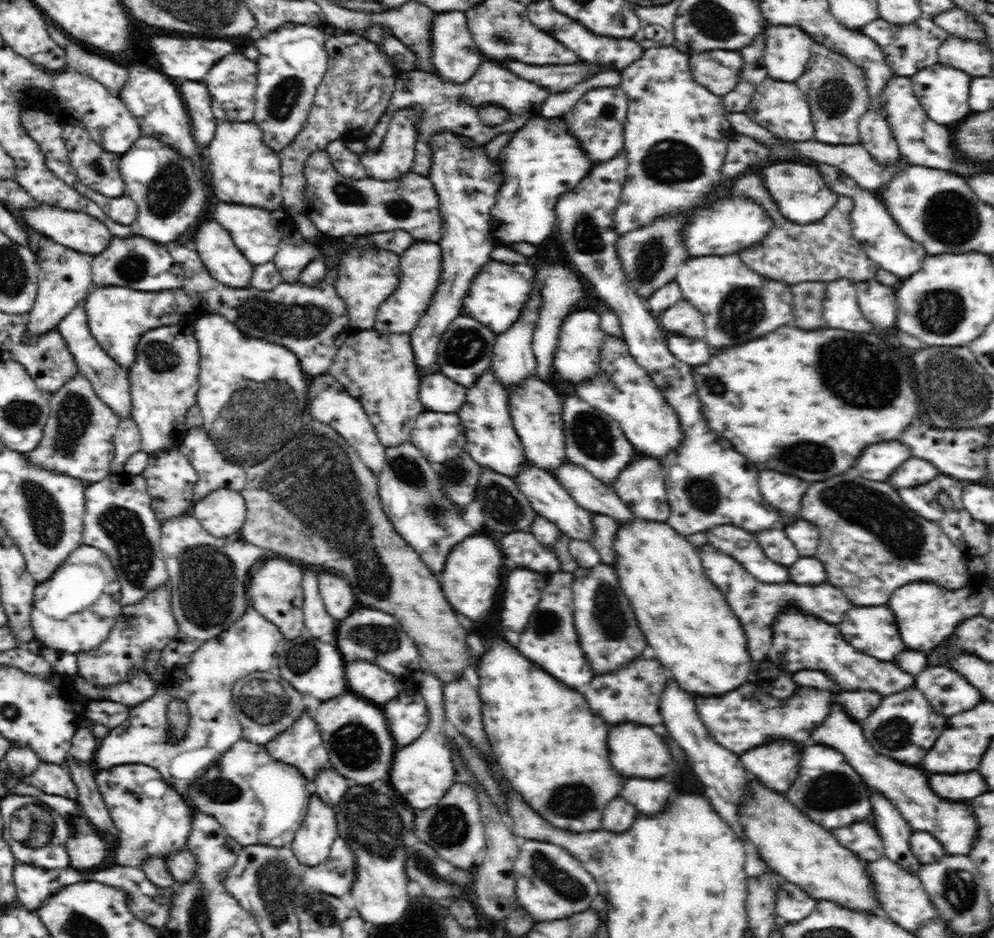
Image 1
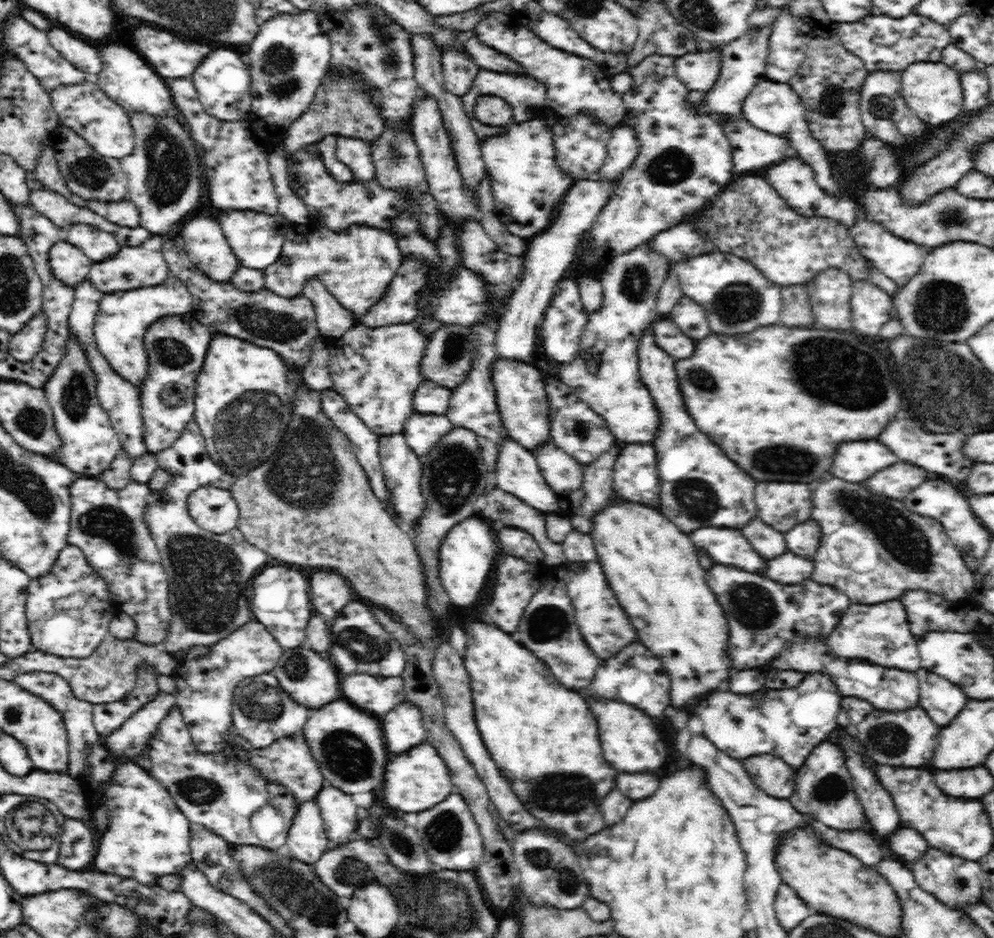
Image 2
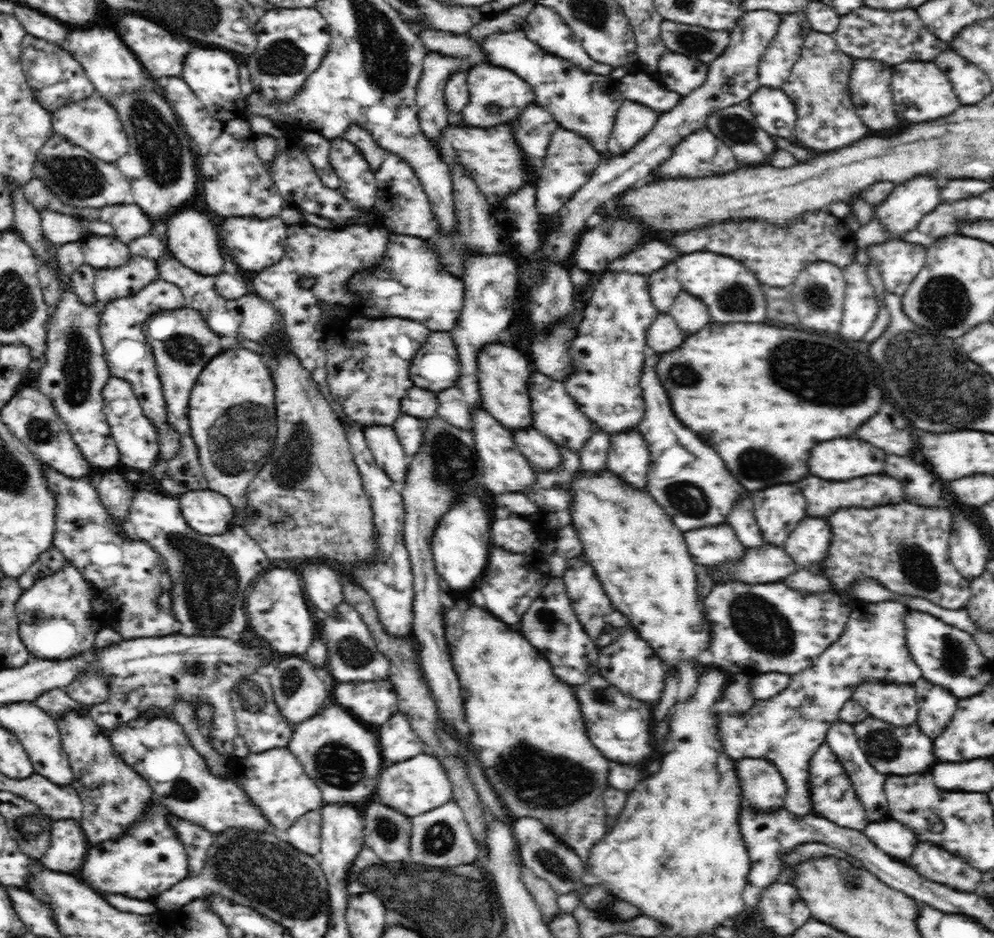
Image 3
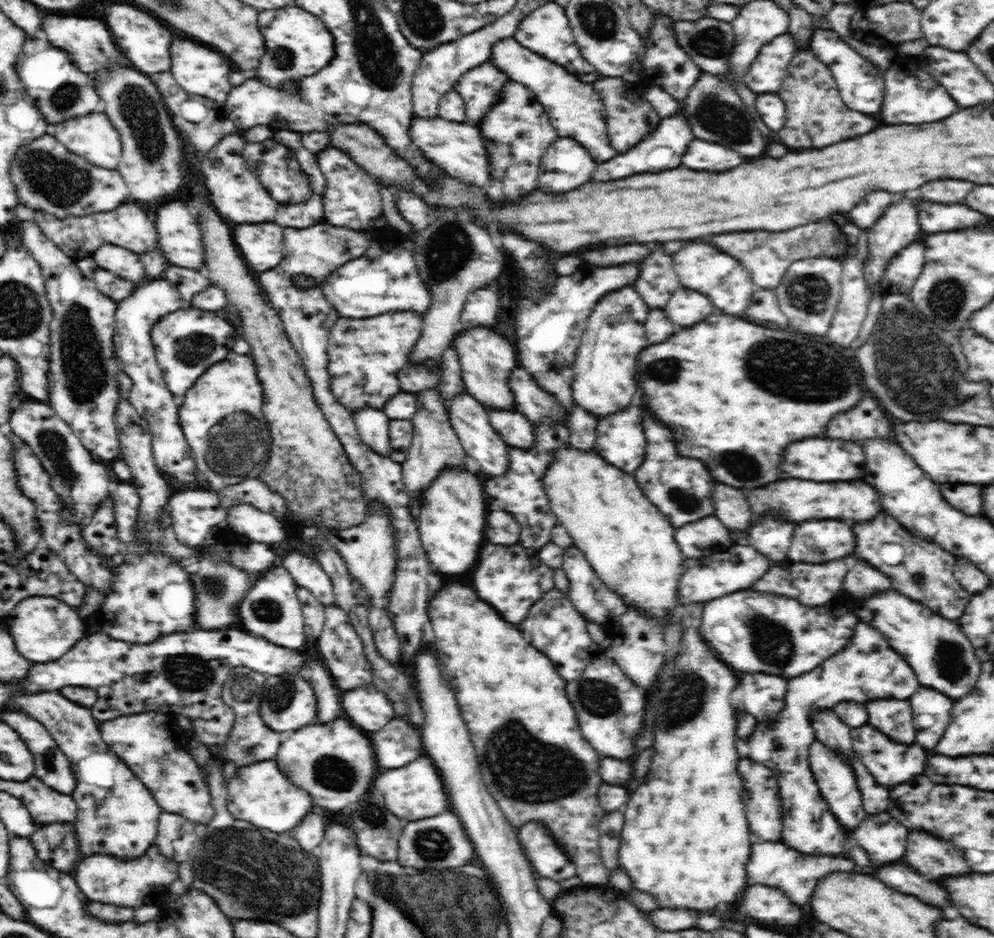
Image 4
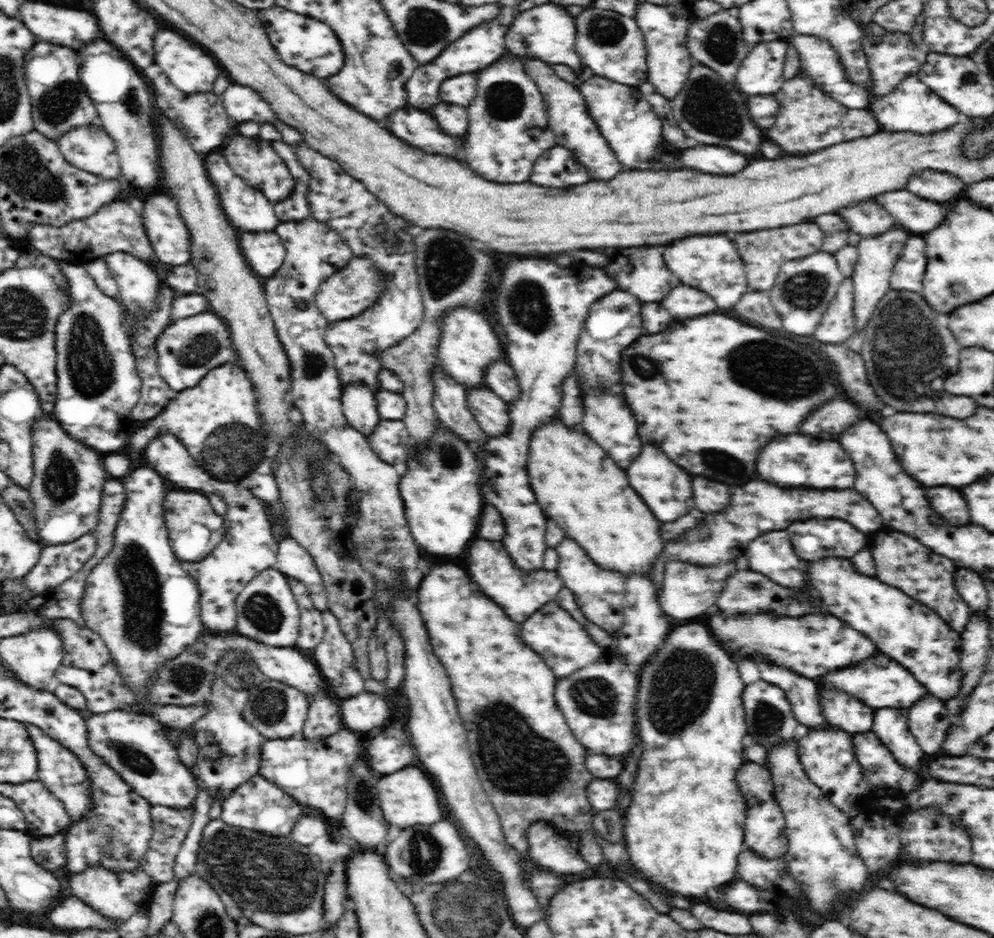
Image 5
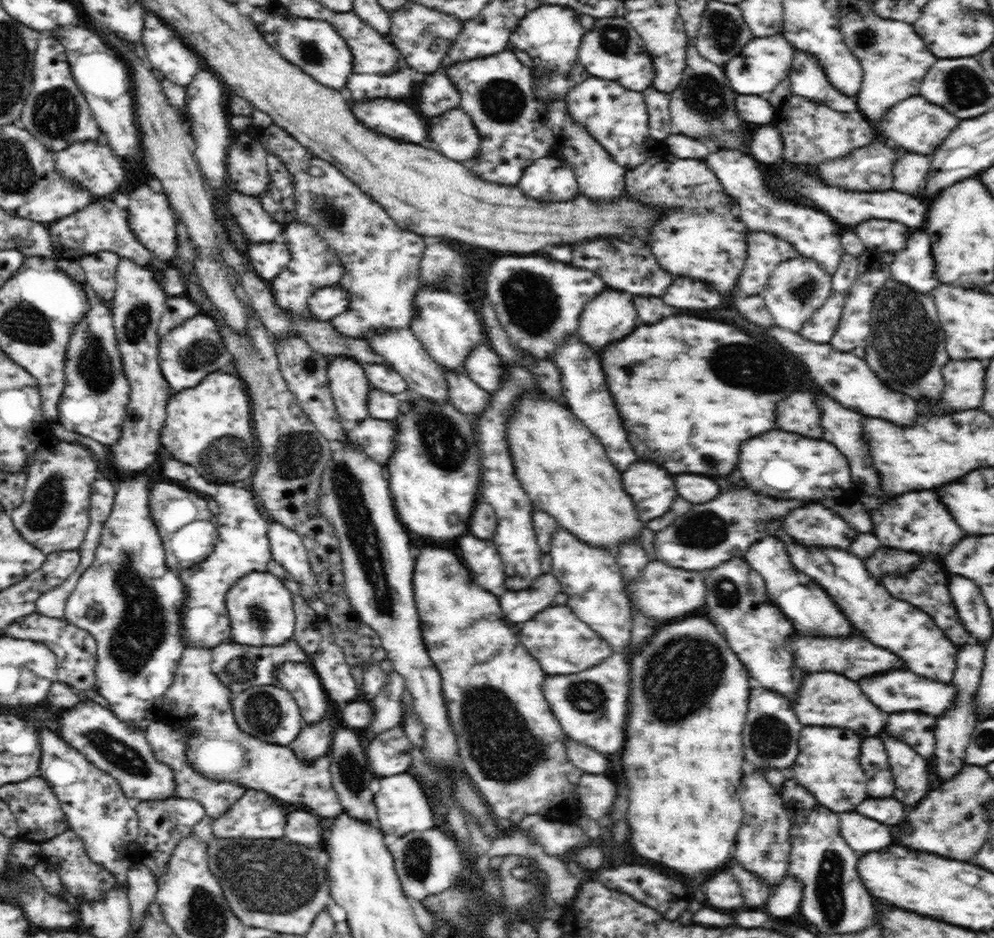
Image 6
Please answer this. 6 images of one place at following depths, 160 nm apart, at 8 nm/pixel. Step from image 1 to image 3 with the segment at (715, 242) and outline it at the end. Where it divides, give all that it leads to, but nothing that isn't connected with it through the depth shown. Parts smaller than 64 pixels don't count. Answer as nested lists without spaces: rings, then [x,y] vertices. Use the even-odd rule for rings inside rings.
[[[652,240],[648,244],[644,244],[640,250],[634,250],[630,254],[625,254],[616,262],[612,261],[608,266],[610,270],[626,270],[632,274],[646,274],[656,272],[658,268],[662,268],[668,262],[674,262],[678,258],[676,250],[670,248],[664,240]]]

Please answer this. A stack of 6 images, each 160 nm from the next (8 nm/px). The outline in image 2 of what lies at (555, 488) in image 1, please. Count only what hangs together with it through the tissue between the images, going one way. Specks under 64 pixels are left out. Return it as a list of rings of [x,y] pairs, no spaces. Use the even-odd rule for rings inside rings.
[[[506,437],[505,441],[501,442],[500,454],[497,456],[493,472],[496,475],[496,484],[500,490],[517,496],[543,514],[558,514],[561,498],[550,488],[542,476],[537,458],[510,437]]]

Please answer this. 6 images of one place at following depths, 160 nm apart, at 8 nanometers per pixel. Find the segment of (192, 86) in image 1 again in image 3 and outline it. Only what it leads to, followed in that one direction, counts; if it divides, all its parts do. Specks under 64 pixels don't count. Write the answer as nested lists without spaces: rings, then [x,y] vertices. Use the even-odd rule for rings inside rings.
[[[182,77],[158,78],[158,86],[164,92],[164,99],[174,109],[177,119],[187,136],[194,142],[200,154],[208,154],[213,140],[222,134],[225,122],[212,118],[202,101]]]

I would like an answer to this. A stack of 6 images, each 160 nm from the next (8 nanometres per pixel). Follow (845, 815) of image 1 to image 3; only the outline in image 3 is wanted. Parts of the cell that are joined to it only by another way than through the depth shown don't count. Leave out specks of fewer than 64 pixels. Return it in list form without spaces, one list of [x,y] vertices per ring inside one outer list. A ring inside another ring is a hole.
[[[825,742],[821,744],[812,755],[809,762],[809,786],[811,790],[811,805],[813,814],[824,817],[835,825],[846,829],[863,832],[865,826],[869,824],[870,818],[866,816],[867,811],[858,800],[856,792],[850,778],[839,761],[839,758],[830,750],[830,746]]]

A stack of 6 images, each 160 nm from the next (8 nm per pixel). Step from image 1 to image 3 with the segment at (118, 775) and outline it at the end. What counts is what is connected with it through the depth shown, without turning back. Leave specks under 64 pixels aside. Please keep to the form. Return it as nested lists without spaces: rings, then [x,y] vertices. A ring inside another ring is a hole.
[[[152,800],[120,838],[89,847],[79,878],[102,896],[122,894],[144,901],[156,898],[176,882],[188,878],[190,870],[189,855],[174,831],[173,820],[179,818]]]

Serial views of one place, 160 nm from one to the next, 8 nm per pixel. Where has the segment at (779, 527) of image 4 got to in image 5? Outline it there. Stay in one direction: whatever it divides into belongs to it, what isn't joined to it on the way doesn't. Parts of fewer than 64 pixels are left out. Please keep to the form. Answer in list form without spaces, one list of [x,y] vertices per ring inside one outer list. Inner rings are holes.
[[[786,530],[754,538],[744,552],[744,564],[778,582],[778,586],[802,587],[805,583],[803,568],[800,568],[802,560],[794,551]]]

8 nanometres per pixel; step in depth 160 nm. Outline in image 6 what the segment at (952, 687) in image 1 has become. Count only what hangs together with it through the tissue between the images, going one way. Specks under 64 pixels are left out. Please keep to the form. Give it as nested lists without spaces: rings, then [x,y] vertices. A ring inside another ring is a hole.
[[[910,711],[889,714],[890,718],[886,722],[886,730],[890,732],[891,736],[900,742],[903,740],[904,744],[926,759],[933,755],[934,730],[930,730],[930,726],[934,724],[936,718],[918,716],[922,712],[917,711],[916,714],[912,714]]]

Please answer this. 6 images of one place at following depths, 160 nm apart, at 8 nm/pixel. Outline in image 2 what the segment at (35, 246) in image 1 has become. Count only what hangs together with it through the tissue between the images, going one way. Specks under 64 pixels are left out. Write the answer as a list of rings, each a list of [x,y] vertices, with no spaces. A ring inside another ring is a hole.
[[[68,241],[56,242],[48,250],[48,263],[56,279],[76,288],[90,272],[93,262]],[[42,310],[41,314],[31,323],[26,324],[20,333],[10,336],[8,341],[10,355],[18,361],[33,360],[41,350],[46,330],[48,330],[48,323],[46,323],[46,315]]]

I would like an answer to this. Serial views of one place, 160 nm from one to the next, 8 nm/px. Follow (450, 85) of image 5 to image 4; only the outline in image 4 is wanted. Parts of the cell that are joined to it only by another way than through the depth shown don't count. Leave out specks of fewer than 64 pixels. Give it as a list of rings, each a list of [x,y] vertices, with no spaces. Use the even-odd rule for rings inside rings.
[[[488,62],[468,70],[454,83],[453,88],[464,99],[469,122],[477,124],[496,102],[501,101],[509,80],[505,72]]]

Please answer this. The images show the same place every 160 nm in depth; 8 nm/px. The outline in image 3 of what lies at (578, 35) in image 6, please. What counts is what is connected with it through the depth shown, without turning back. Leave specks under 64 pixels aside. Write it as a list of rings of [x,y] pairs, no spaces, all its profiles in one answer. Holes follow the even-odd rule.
[[[536,6],[534,12],[526,18],[522,30],[532,42],[538,42],[538,46],[542,46],[546,52],[566,58],[582,70],[602,75],[608,75],[614,70],[606,64],[592,60],[581,42],[575,38],[572,29],[548,6]]]

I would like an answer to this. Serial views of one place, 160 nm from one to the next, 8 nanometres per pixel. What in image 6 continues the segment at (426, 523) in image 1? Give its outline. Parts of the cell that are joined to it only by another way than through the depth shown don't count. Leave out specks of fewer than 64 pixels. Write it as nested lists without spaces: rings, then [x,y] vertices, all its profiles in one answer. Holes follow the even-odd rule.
[[[334,357],[328,377],[337,413],[348,426],[370,417],[367,398],[372,388],[362,365],[352,358]]]

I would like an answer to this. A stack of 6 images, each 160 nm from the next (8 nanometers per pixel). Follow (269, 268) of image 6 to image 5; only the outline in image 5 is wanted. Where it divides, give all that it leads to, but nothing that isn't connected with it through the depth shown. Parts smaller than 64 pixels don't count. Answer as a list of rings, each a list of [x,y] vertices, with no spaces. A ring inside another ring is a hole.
[[[239,232],[241,253],[247,265],[260,276],[273,275],[285,259],[282,239],[272,232]]]

